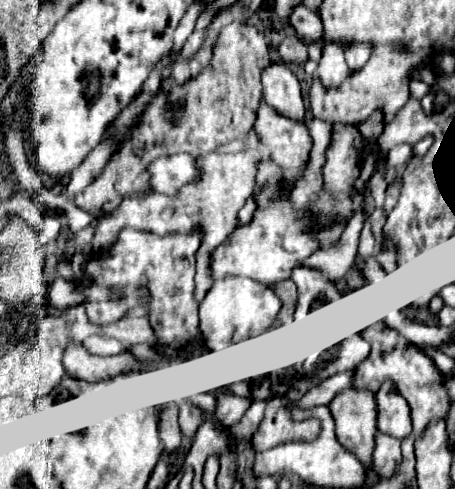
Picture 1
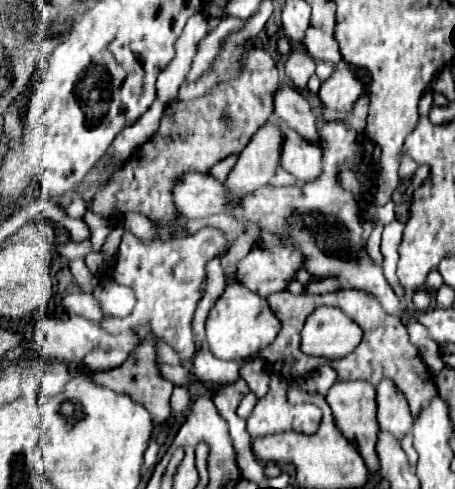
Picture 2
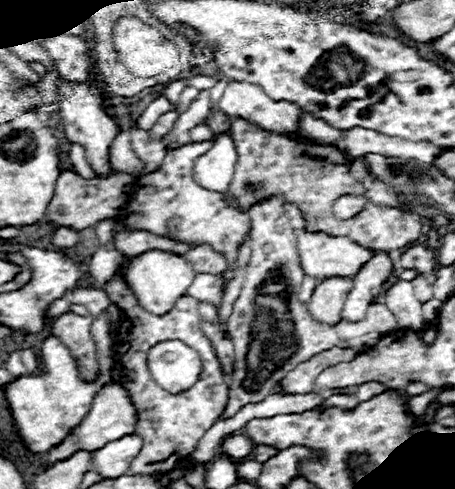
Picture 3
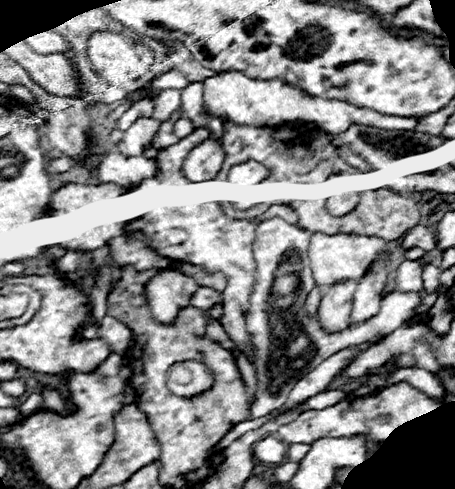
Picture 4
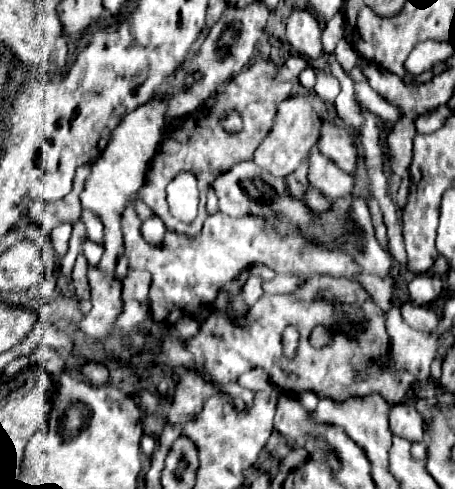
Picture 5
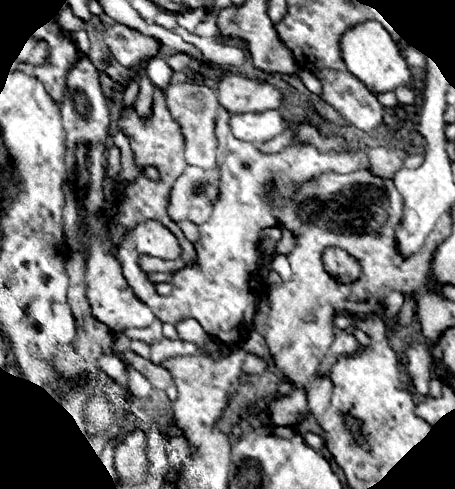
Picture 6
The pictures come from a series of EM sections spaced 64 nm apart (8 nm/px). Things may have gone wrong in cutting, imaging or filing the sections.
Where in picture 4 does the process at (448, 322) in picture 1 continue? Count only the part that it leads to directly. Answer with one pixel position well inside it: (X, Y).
(285, 474)

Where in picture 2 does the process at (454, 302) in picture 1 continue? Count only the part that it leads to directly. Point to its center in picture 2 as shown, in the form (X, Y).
(454, 274)

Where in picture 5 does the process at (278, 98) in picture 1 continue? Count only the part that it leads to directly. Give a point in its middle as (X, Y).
(337, 144)

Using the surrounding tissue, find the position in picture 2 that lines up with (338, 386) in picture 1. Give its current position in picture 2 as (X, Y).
(334, 375)

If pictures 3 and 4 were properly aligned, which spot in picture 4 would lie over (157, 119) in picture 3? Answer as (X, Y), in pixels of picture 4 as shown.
(140, 121)

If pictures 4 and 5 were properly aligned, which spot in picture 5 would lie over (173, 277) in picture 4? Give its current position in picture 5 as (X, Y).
(227, 306)

